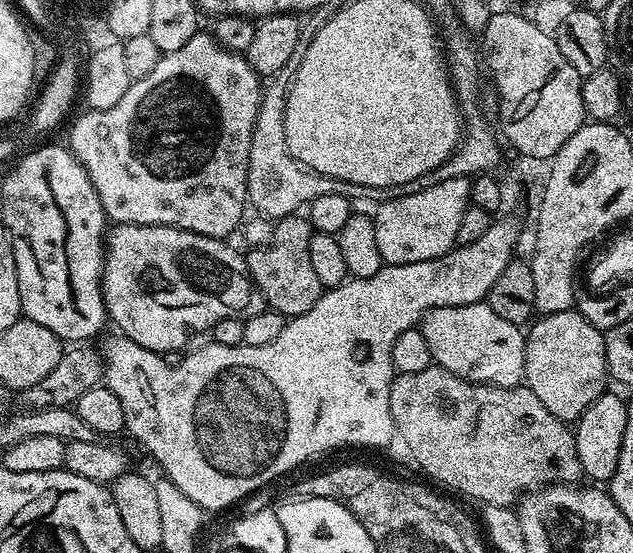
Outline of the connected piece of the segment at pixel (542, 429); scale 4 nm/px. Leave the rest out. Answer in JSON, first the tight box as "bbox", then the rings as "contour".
{"bbox":[389,364,584,507],"contour":[[[432,364],[421,372],[412,374],[399,374],[391,381],[391,391],[389,392],[389,408],[395,421],[396,435],[407,445],[407,450],[411,453],[411,458],[428,474],[431,478],[436,478],[440,482],[440,487],[448,486],[451,490],[460,490],[463,494],[468,494],[471,498],[476,498],[484,507],[491,505],[514,507],[524,494],[540,489],[545,486],[561,486],[564,484],[575,484],[584,477],[583,469],[579,466],[579,457],[575,447],[575,431],[566,422],[562,422],[533,392],[528,390],[526,385],[520,384],[510,388],[500,386],[483,386],[479,382],[466,382],[461,376],[449,372],[445,368]]]}

